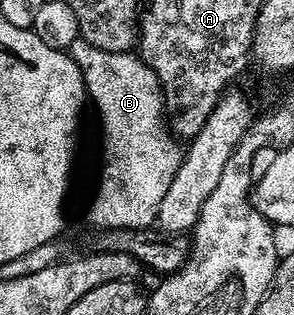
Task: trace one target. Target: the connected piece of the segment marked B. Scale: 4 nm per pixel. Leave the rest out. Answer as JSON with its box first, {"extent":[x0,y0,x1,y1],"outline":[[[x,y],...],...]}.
{"extent":[71,42,183,230],"outline":[[[84,42],[78,45],[71,55],[85,76],[88,99],[97,107],[105,131],[101,181],[89,208],[89,220],[97,230],[145,228],[156,221],[159,202],[163,202],[183,155],[182,145],[169,140],[171,129],[157,72],[129,52],[99,50]]]}

